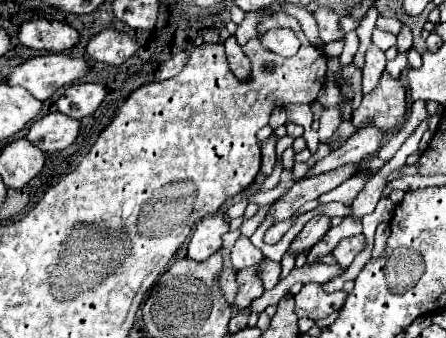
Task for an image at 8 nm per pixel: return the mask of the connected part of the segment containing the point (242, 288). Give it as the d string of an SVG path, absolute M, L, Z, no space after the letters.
M252 266L252 268L244 268L244 270L240 270L240 272L236 274L238 294L236 294L236 302L234 302L234 306L236 306L238 310L248 308L250 302L256 300L256 298L260 298L262 292L264 292L260 280L254 278L254 268L256 268L256 266Z

